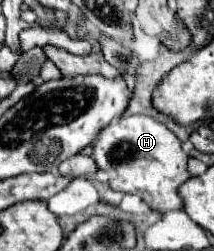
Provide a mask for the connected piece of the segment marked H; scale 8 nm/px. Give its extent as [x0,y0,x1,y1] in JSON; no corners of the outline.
[92,116,190,210]

